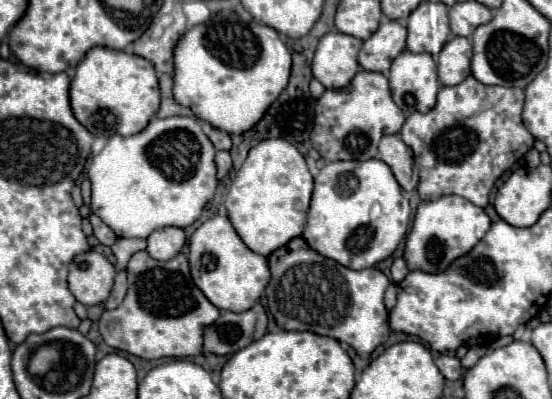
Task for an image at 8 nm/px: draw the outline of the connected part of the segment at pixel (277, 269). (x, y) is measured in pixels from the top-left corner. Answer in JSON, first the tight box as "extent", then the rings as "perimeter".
{"extent":[265,237,389,359],"perimeter":[[[303,237],[289,241],[285,247],[269,255],[271,285],[265,291],[269,311],[277,325],[285,331],[311,331],[335,337],[351,345],[363,359],[389,339],[389,313],[383,303],[389,279],[375,267],[353,271],[337,261],[315,253]]]}

